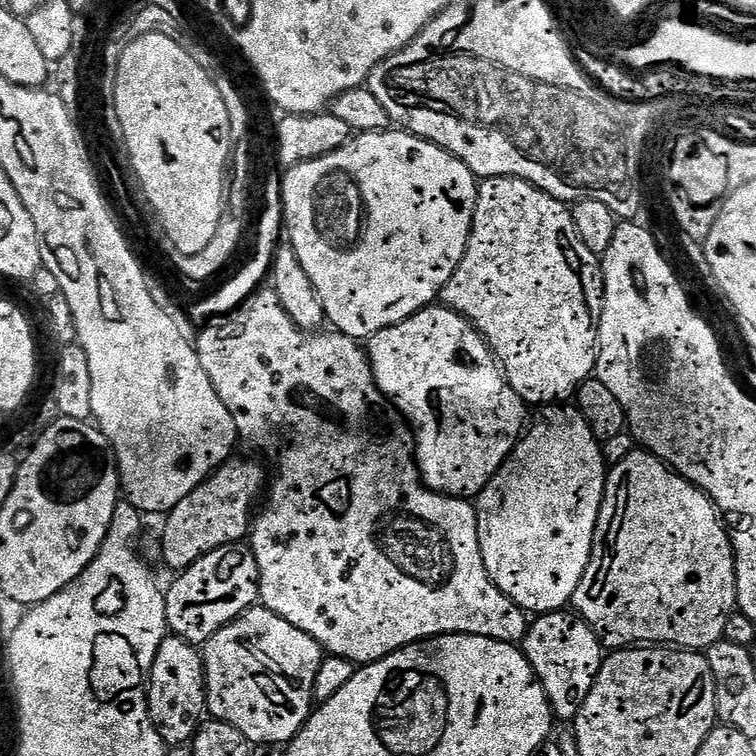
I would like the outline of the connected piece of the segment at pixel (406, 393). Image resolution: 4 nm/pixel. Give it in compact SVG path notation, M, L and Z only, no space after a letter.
M426 307L401 324L374 334L366 351L380 393L403 417L414 437L415 462L425 487L446 496L475 498L520 443L530 408L504 377L504 369L480 331L453 308L436 307Z

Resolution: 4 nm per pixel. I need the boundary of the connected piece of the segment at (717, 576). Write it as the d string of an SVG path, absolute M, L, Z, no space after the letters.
M637 450L622 458L622 462L611 465L608 481L604 484L604 497L592 543L592 557L586 566L586 574L582 574L582 582L578 582L578 590L572 596L571 607L581 620L585 620L595 630L601 645L608 650L633 646L675 646L685 650L706 650L714 642L724 639L726 620L732 612L737 611L735 561L728 529L712 499L703 490L692 485L686 477L672 471L664 461L653 456L651 452Z

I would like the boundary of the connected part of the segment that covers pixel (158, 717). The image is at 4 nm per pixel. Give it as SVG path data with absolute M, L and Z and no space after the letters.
M167 635L154 658L147 692L150 718L165 745L187 745L206 716L207 688L203 655L184 640Z

